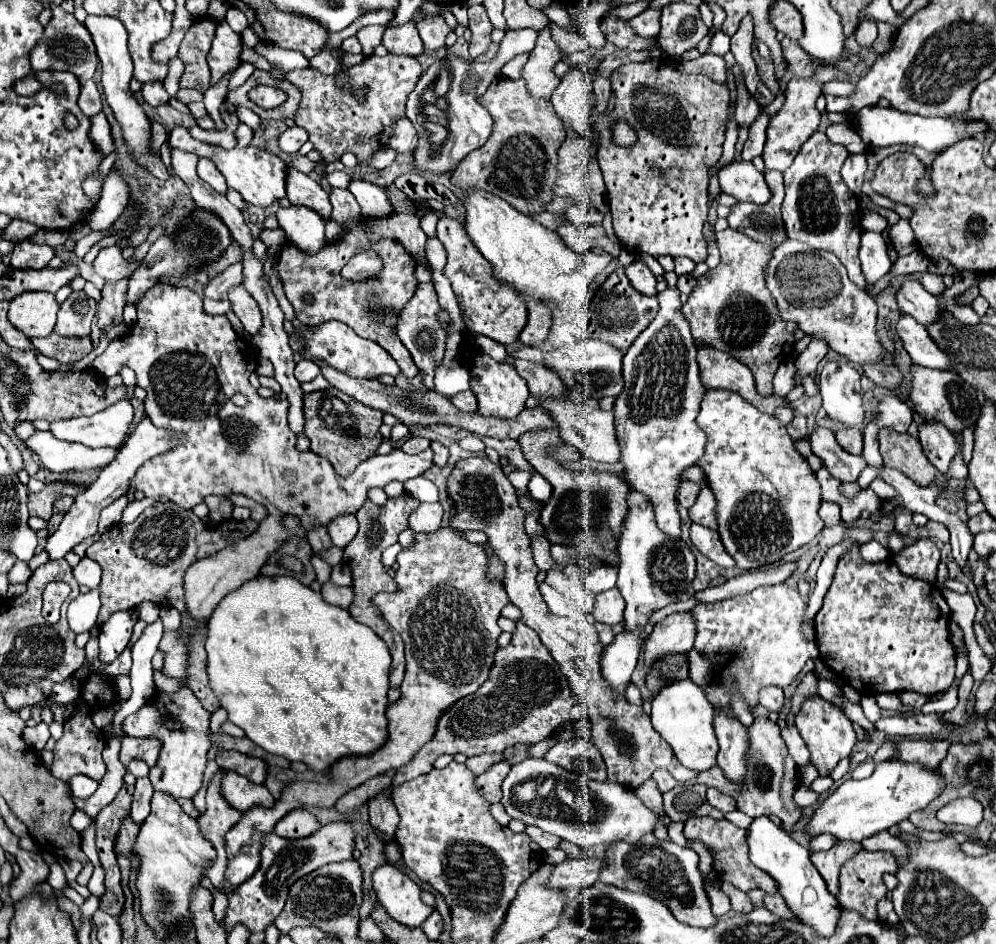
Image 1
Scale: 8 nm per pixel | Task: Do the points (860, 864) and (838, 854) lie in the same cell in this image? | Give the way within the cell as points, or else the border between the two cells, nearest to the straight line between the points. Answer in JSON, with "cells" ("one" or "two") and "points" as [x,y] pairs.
{"cells":"two","points":[[837,898],[838,892],[840,892],[839,875],[841,867],[849,859],[852,859],[855,855],[857,855],[859,851],[862,851],[864,848]]}

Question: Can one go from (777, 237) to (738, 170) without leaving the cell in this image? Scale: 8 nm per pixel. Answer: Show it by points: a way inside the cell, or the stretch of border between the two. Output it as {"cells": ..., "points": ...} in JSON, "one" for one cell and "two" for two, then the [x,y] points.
{"cells":"two","points":[[739,202],[751,202],[759,205],[764,205],[765,203],[768,203],[771,200],[772,191],[768,186],[767,177],[764,176],[764,173]]}

